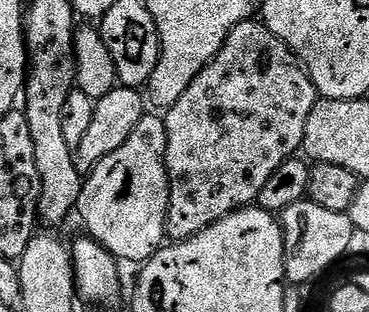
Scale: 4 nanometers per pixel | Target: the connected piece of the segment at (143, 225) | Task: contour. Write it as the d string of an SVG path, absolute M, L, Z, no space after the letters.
M146 114L135 130L107 158L84 177L75 209L85 223L84 230L118 261L150 260L166 243L165 223L169 213L169 175L165 165L167 130L160 115Z

